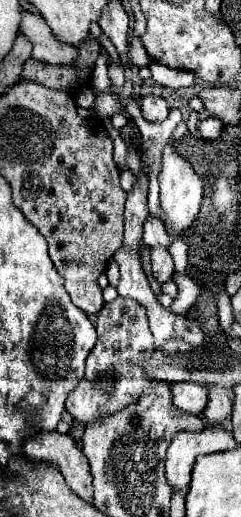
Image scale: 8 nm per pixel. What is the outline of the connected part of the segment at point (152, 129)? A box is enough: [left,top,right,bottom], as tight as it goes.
[123,97,182,217]

